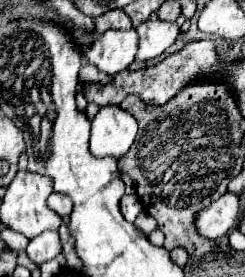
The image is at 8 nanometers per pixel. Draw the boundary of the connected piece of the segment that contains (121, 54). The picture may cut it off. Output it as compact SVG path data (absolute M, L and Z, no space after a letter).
M130 28L130 30L106 30L106 34L94 36L92 44L86 50L86 60L104 74L116 74L134 62L136 50L138 50L138 34L134 28Z

